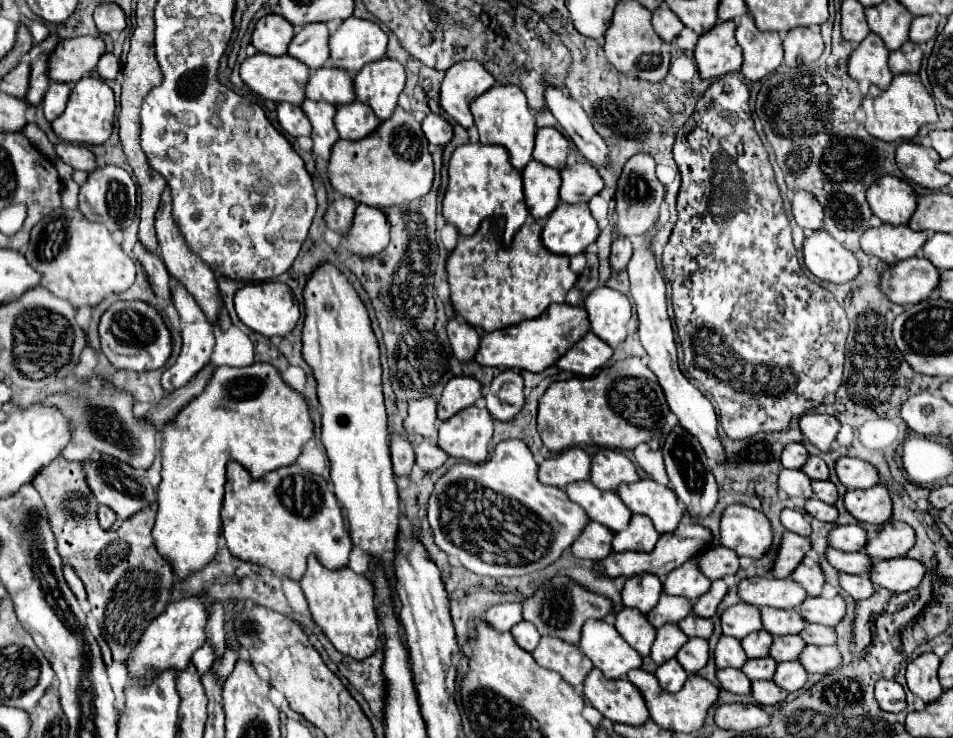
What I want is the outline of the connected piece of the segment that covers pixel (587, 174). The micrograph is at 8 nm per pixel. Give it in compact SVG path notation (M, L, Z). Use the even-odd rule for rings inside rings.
M588 162L566 166L560 174L562 174L560 200L568 202L568 204L588 202L604 186L598 170L592 164L588 164Z

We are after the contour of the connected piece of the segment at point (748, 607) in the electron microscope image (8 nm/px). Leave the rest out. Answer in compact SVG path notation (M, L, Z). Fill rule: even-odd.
M738 602L736 606L730 606L722 614L722 632L726 636L734 636L734 638L742 640L746 634L756 632L760 628L762 628L760 610L752 604Z

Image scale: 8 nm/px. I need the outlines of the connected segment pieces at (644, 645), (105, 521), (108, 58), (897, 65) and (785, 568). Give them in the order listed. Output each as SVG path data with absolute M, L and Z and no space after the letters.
M624 608L622 612L618 612L616 616L616 624L618 624L618 632L620 636L640 654L640 656L648 656L650 654L650 646L656 638L656 628L648 622L646 614L642 614L636 608Z
M100 506L98 508L98 520L100 520L100 526L104 530L110 530L112 524L116 522L116 514L112 514L112 510L108 510L106 506Z
M102 54L96 72L102 80L116 80L120 74L120 60L114 54Z
M908 40L900 50L890 52L888 64L892 74L906 74L906 72L914 74L920 70L920 64L922 64L922 50L916 42Z
M786 532L782 538L782 544L780 544L780 554L774 564L774 576L776 578L790 578L810 548L812 548L812 544L808 538Z

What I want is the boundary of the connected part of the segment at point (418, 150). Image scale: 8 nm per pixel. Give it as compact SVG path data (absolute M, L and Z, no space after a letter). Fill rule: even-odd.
M398 106L392 118L384 120L368 138L364 138L364 142L338 140L328 162L328 180L342 196L376 208L388 208L426 196L434 180L434 162L420 122Z

